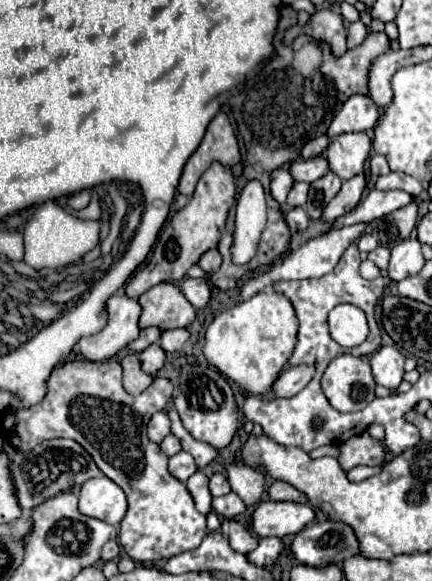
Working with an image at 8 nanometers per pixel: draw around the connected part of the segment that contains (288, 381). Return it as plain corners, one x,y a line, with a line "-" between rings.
296,365
296,367
286,367
276,385
272,387
276,397
292,397
296,395
300,389
304,389
310,379
314,377
314,365

